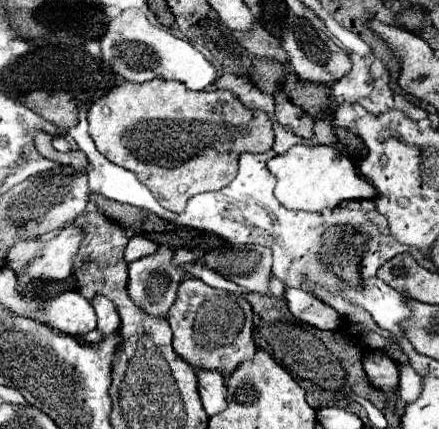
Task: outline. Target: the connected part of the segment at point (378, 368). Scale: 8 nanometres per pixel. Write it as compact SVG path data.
M373 351L371 355L367 355L363 359L363 367L369 375L369 381L387 393L399 383L399 369L395 361L381 351Z

